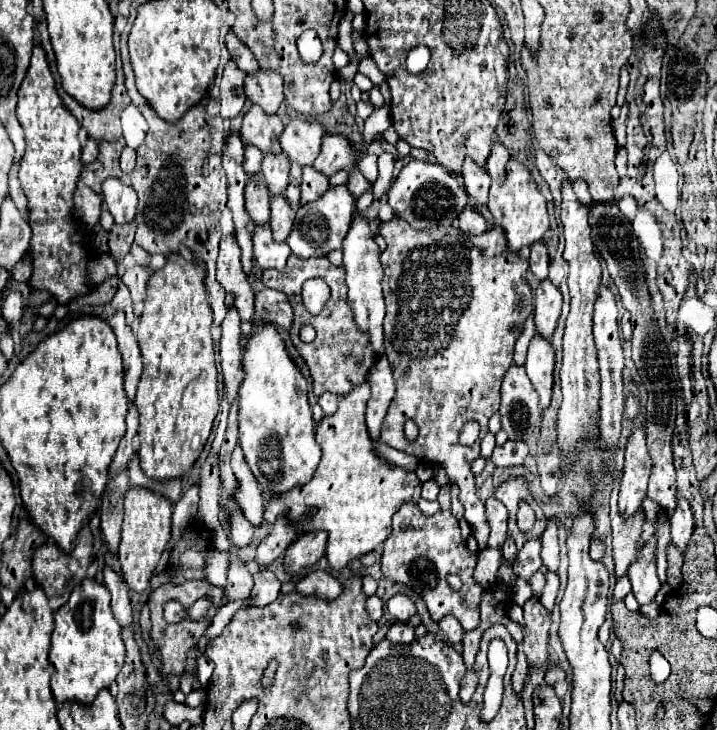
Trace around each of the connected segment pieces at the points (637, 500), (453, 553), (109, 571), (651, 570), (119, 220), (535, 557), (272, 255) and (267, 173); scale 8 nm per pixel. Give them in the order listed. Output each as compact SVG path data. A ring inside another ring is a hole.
M637 426L629 436L621 478L621 492L619 492L619 512L625 520L629 520L643 506L643 500L647 498L649 470L651 470L651 458L645 448L645 430Z
M407 510L393 516L391 536L383 544L381 572L387 580L403 584L419 594L427 604L431 620L451 614L461 622L465 632L471 632L479 626L479 602L485 588L473 580L475 566L477 554L467 548L465 540L461 538L459 520L451 512L439 512L425 518L423 514L415 514L415 510ZM447 574L457 574L463 582L463 588L453 590L447 584Z
M105 566L103 576L105 576L105 586L111 592L111 610L113 610L115 620L121 624L121 628L131 626L133 616L131 616L131 604L129 604L127 586L121 582L119 574L113 568L109 568L109 566Z
M645 522L643 534L641 534L641 556L629 566L629 578L633 584L633 594L639 602L639 606L651 604L655 600L657 590L661 588L661 582L657 578L657 570L655 570L653 532L655 532L655 524Z
M121 178L103 180L103 200L115 218L115 224L129 224L137 212L137 194Z
M539 538L529 540L529 544L525 544L519 554L517 554L517 562L513 564L513 572L517 574L517 578L523 578L525 582L529 582L529 578L541 568L541 558L539 558Z
M263 224L263 226L255 226L253 254L261 270L267 270L267 268L283 270L287 264L287 258L291 256L291 248L287 246L287 242L275 242L269 224Z
M285 154L263 158L261 172L263 172L263 178L267 182L267 188L269 188L271 196L277 196L277 194L285 192L285 188L289 184L289 166L291 166L291 162Z

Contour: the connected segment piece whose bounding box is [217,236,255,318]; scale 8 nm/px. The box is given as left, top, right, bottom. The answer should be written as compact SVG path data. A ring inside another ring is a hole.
M233 236L221 240L221 250L217 258L217 280L225 292L235 296L235 308L241 318L251 316L253 312L253 290L247 282L247 274L241 266L241 250Z

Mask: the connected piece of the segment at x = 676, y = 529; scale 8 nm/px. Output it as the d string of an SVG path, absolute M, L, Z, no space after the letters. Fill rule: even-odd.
M677 496L677 508L675 508L675 514L671 516L671 536L673 536L673 544L681 552L685 552L689 548L693 530L695 530L695 520L693 520L691 506L685 498Z

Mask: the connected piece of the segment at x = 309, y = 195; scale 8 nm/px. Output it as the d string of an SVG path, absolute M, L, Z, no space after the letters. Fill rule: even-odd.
M303 166L303 180L301 180L301 204L307 204L329 188L329 178L317 172L313 166Z

